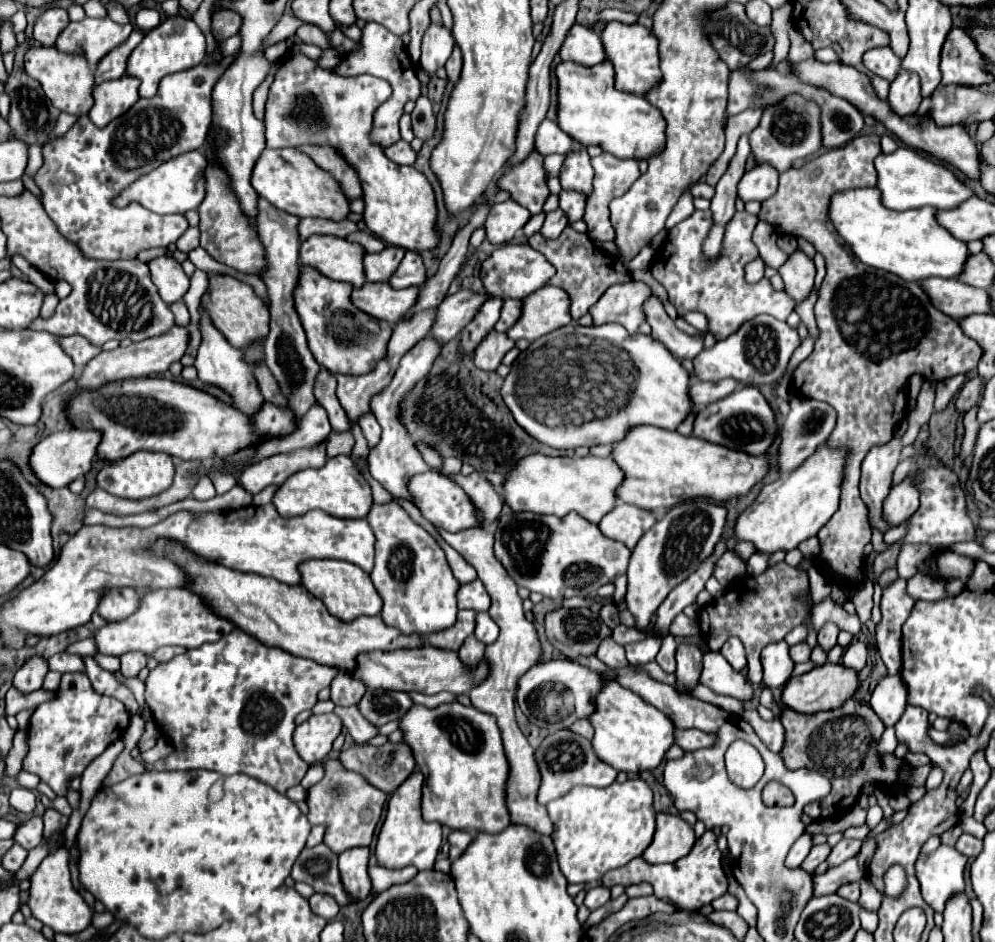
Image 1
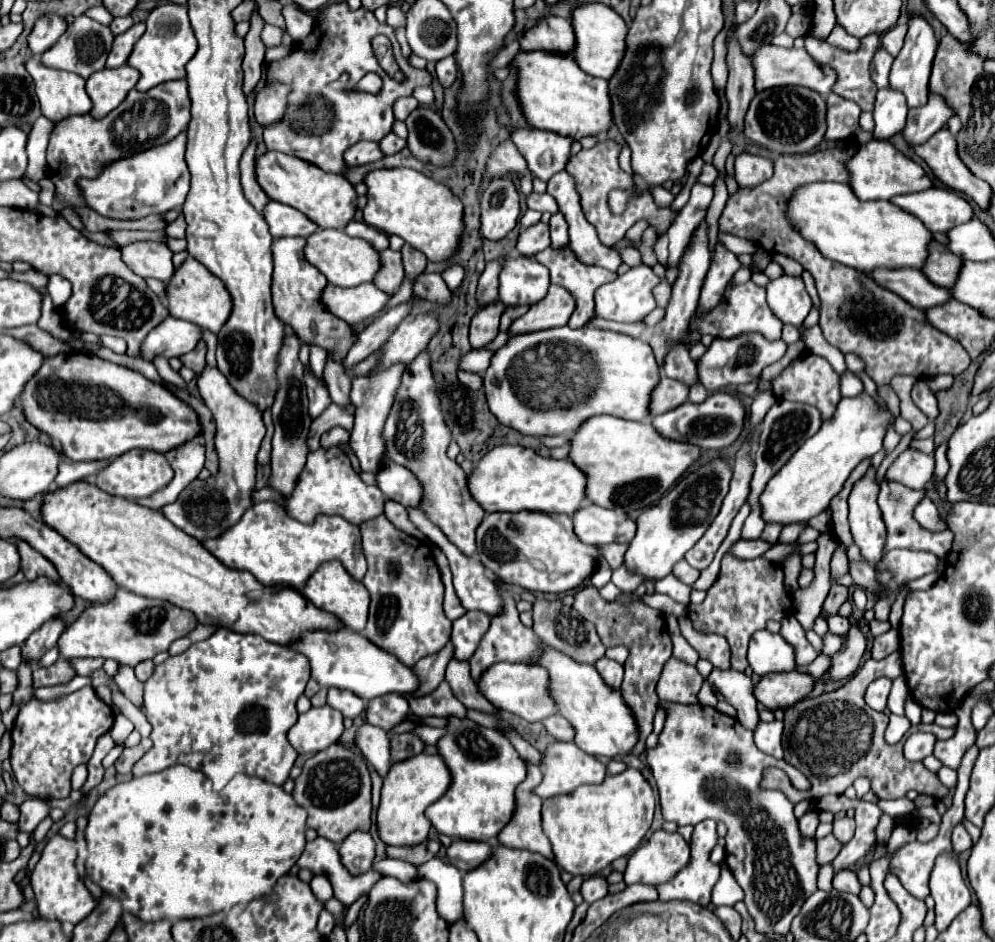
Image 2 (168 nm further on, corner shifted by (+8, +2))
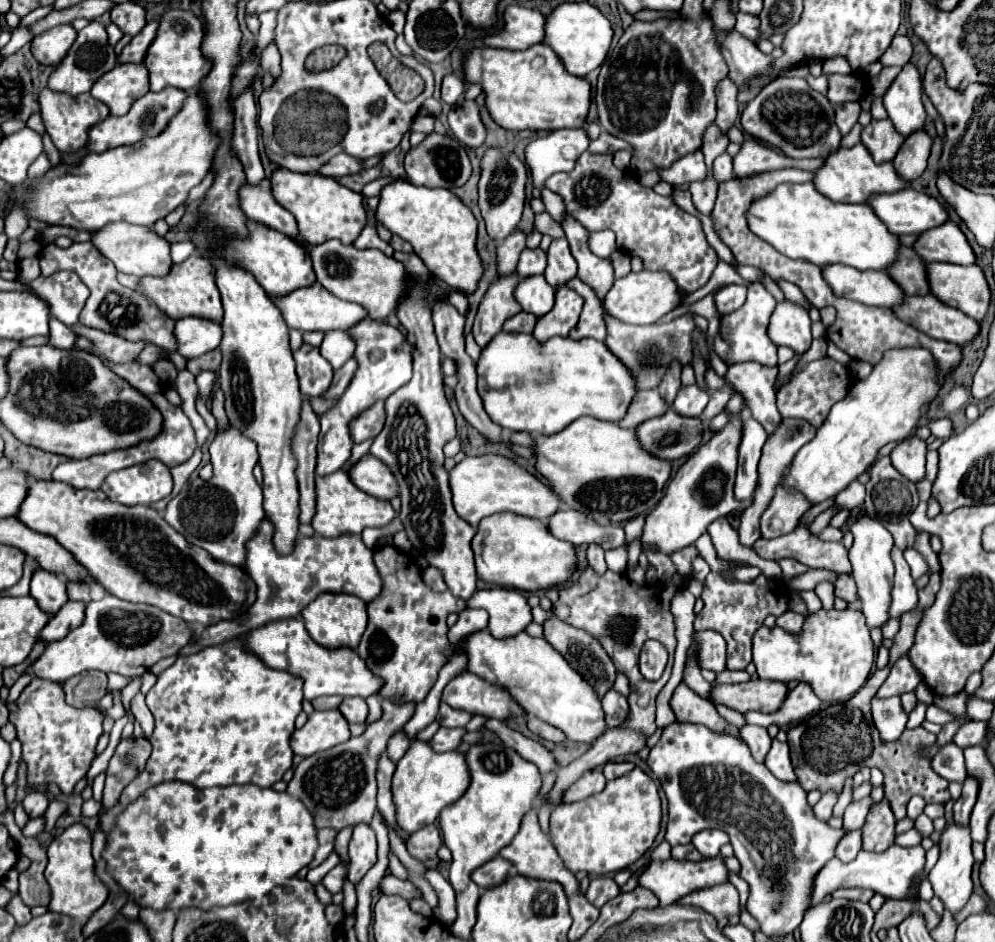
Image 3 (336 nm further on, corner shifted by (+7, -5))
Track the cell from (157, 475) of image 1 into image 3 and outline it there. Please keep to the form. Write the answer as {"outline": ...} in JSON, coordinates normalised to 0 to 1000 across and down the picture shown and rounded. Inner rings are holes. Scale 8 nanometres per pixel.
{"outline":[[[149,488],[145,493],[123,497],[105,510],[103,520],[119,535],[155,535],[173,522],[171,497],[161,488]]]}

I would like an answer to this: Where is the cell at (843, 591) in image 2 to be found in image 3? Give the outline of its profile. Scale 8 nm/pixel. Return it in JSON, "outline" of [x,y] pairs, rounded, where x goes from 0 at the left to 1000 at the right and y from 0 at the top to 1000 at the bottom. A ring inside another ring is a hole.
{"outline":[[[842,609],[838,620],[840,620],[840,626],[838,626],[840,633],[848,635],[852,641],[862,637],[862,633],[860,633],[860,618],[858,618],[856,609]]]}

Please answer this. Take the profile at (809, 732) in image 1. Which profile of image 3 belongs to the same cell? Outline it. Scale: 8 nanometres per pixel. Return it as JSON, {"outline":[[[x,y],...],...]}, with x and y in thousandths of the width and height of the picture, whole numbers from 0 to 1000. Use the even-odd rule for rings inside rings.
{"outline":[[[939,611],[931,624],[923,626],[923,635],[925,635],[923,643],[919,648],[907,652],[905,671],[901,673],[898,688],[894,690],[894,705],[886,711],[880,711],[870,722],[868,730],[864,730],[864,735],[860,735],[860,739],[856,739],[856,743],[836,747],[836,749],[824,754],[822,758],[818,758],[816,762],[792,773],[792,792],[794,792],[796,811],[800,815],[804,834],[810,841],[814,841],[814,839],[830,841],[836,837],[840,837],[840,841],[846,841],[848,828],[852,824],[858,824],[866,813],[874,813],[874,815],[880,813],[888,822],[888,841],[896,854],[896,862],[898,862],[901,870],[907,870],[911,866],[911,854],[919,843],[925,843],[931,851],[941,851],[941,854],[951,854],[955,849],[953,828],[943,824],[937,817],[935,807],[931,803],[927,803],[927,798],[925,798],[929,792],[937,792],[941,788],[941,781],[931,777],[925,771],[919,775],[911,775],[905,786],[901,786],[896,790],[888,790],[882,783],[880,773],[876,773],[876,760],[872,760],[872,747],[874,747],[876,739],[882,735],[882,730],[890,722],[898,699],[917,688],[921,665],[927,658],[927,650],[931,645],[935,645],[935,641],[939,639],[943,624],[945,624],[943,611]]]}

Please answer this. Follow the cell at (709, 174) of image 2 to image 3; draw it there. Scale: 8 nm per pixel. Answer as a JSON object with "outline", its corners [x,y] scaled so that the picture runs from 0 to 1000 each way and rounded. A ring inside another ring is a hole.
{"outline":[[[732,161],[724,163],[718,170],[718,187],[720,187],[720,191],[732,191],[732,187],[738,187],[738,183],[736,183],[736,166]]]}

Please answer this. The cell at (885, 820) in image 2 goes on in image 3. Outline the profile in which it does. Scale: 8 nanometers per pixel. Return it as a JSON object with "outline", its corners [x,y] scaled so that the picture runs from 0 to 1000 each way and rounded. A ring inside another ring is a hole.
{"outline":[[[917,879],[917,881],[913,881],[911,885],[901,887],[901,896],[903,896],[903,898],[921,898],[921,896],[927,894],[927,890],[929,890],[929,887],[927,887],[921,879]]]}

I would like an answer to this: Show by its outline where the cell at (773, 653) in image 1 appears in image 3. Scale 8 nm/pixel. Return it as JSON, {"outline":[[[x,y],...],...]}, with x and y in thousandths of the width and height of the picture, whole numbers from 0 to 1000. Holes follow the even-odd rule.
{"outline":[[[854,643],[848,648],[824,645],[812,654],[812,662],[802,673],[788,671],[782,665],[766,665],[758,673],[756,690],[762,720],[784,722],[788,726],[794,722],[812,724],[826,745],[854,743],[868,728],[878,705],[878,684],[874,669],[866,650]]]}

